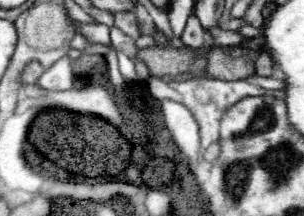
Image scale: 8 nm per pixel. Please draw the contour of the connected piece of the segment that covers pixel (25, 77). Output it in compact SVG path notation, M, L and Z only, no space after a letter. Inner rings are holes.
M38 61L28 63L28 65L22 69L22 73L20 73L20 85L24 87L24 85L34 85L34 83L38 83L38 79L40 79L42 73L44 73L44 69L42 69L42 65L40 65Z

